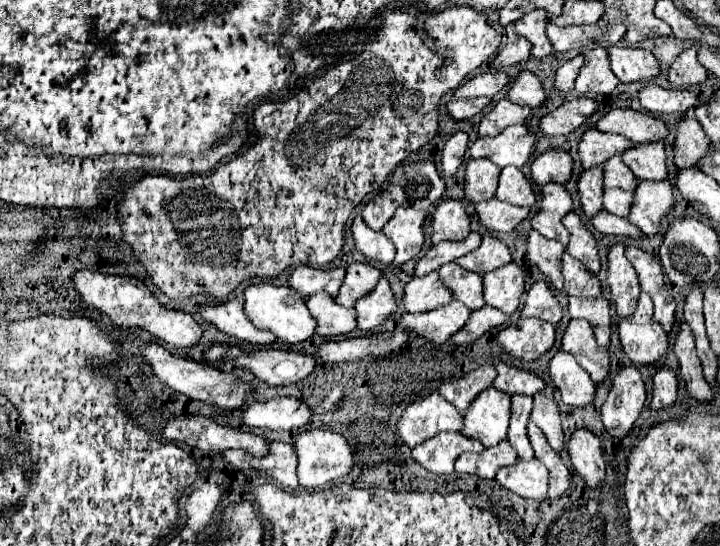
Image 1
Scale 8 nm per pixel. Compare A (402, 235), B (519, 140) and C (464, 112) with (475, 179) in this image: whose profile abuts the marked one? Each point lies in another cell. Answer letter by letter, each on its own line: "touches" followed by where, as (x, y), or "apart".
A: apart
B: touches (489, 160)
C: apart

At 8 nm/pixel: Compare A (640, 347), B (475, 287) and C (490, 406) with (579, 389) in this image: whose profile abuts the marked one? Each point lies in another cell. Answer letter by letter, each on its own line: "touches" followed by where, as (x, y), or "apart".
A: apart
B: apart
C: apart

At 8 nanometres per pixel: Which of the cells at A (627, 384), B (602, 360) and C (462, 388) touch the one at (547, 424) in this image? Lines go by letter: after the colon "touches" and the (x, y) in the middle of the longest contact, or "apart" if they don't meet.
A: apart
B: apart
C: apart

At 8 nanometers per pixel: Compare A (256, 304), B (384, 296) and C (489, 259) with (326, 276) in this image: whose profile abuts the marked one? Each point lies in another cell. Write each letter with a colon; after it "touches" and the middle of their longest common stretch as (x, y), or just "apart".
A: touches (296, 291)
B: apart
C: apart

